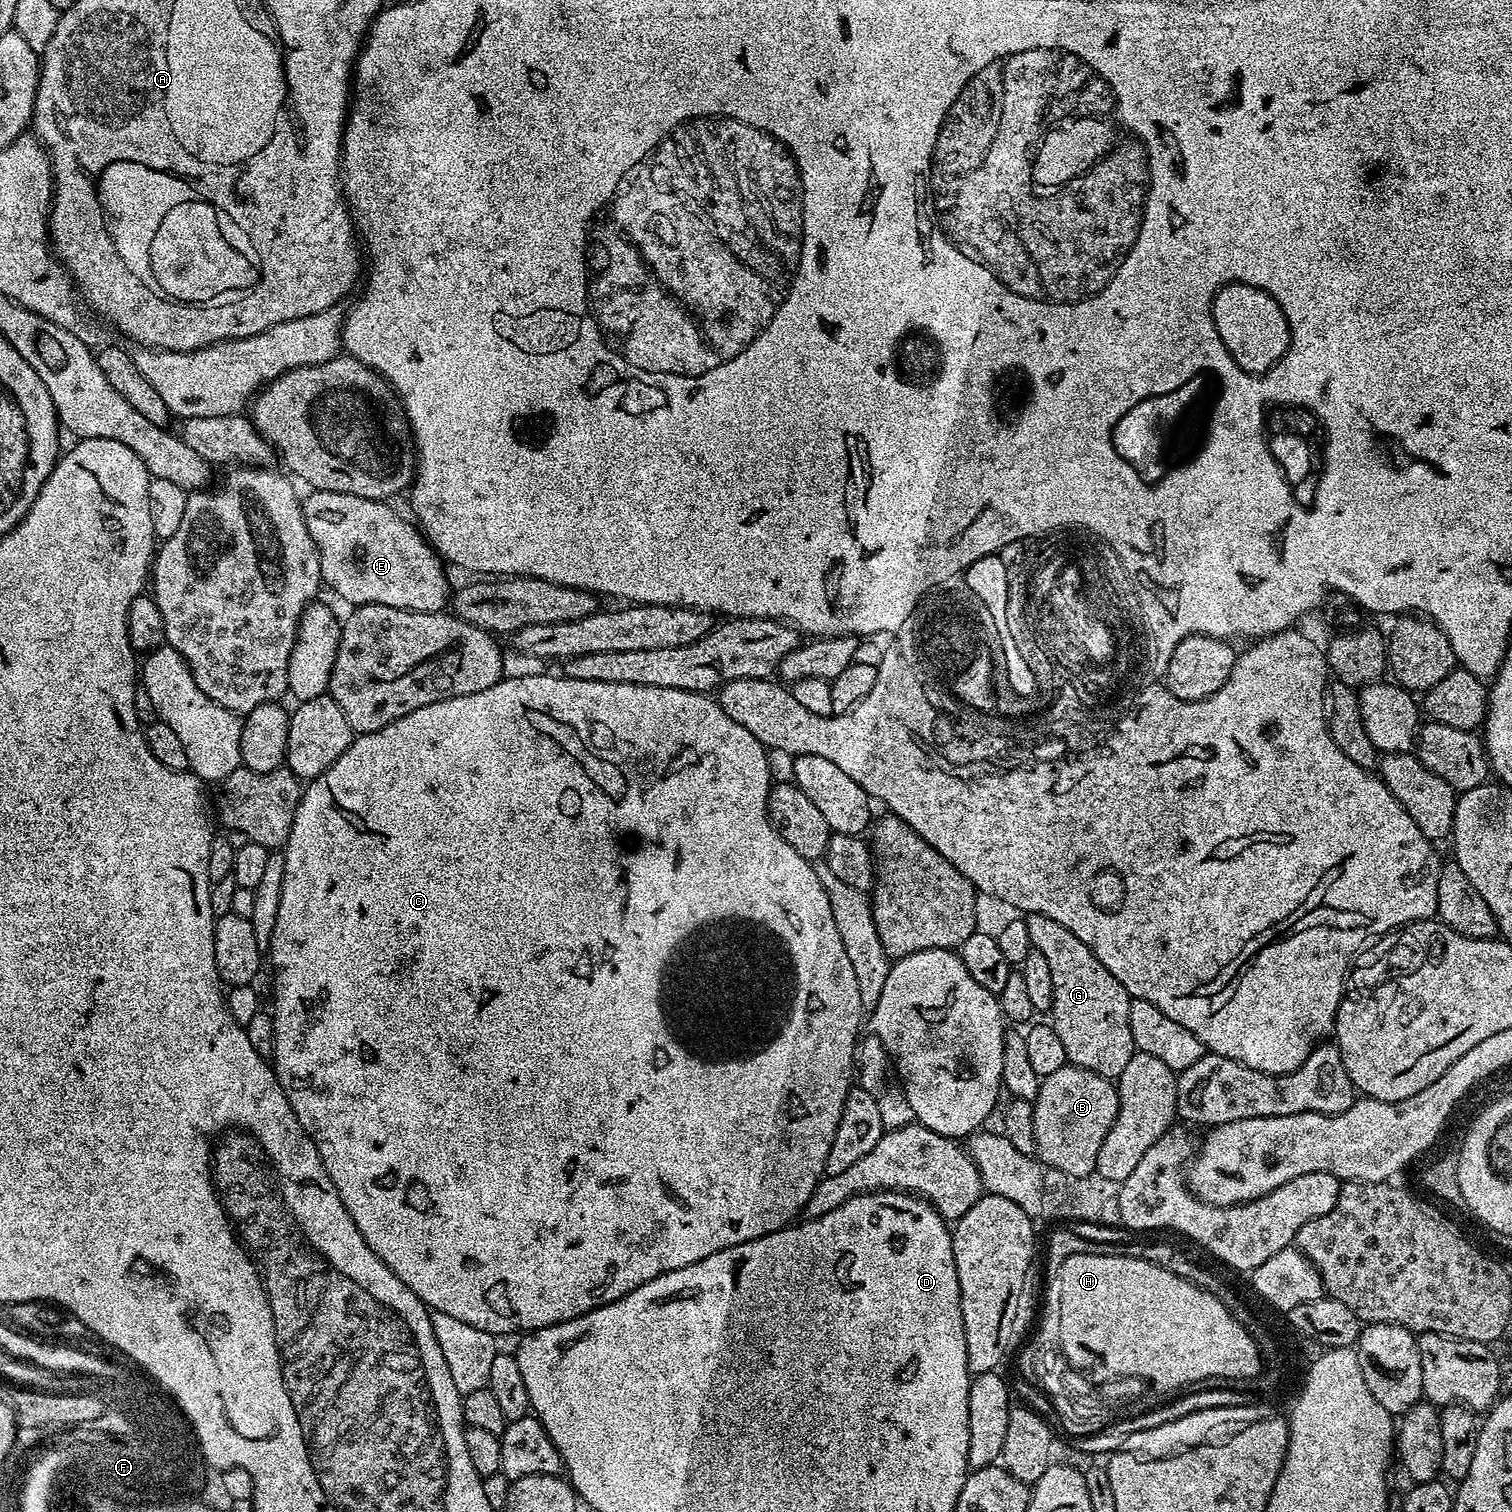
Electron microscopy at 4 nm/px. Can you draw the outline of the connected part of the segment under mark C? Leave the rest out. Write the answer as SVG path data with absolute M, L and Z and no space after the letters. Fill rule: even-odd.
M545 674L545 675L542 675L542 676L535 676L535 677L534 677L534 678L510 678L510 679L509 679L509 680L506 680L506 679L503 679L503 678L502 678L502 679L500 679L500 681L499 681L499 682L497 682L497 683L496 683L496 684L495 684L495 685L494 685L494 686L490 686L490 690L478 690L478 694L466 694L466 695L465 695L465 696L459 696L459 697L458 697L458 698L446 698L446 699L445 699L445 700L443 700L443 701L442 701L442 702L434 702L434 703L433 703L433 704L431 704L431 705L430 705L430 706L422 706L422 707L421 707L421 708L419 708L419 709L418 709L418 710L414 710L414 714L406 714L406 718L398 718L398 719L397 719L397 720L395 720L395 721L394 721L394 722L390 722L390 726L382 726L382 730L374 730L374 731L373 731L373 732L366 732L366 733L363 733L363 734L360 734L360 735L357 735L357 736L356 736L356 737L355 737L355 739L353 739L353 742L352 742L352 744L351 744L351 745L350 745L350 747L349 747L349 748L348 748L348 749L347 749L347 750L346 750L346 751L344 751L344 752L343 752L343 754L342 754L342 755L340 755L340 757L339 757L339 758L337 758L337 759L336 759L336 760L335 760L335 762L334 762L334 763L333 763L333 764L332 764L332 765L331 765L331 766L329 766L329 768L327 768L327 769L326 769L326 770L325 770L325 771L324 771L324 772L323 772L323 773L322 773L322 774L318 774L318 775L317 775L317 776L316 776L316 777L315 777L315 778L314 778L314 779L313 779L313 780L310 780L310 781L307 781L307 784L306 784L306 787L305 787L305 788L304 788L304 789L303 789L303 791L301 791L301 794L300 794L300 801L299 801L299 802L298 802L298 810L297 810L297 811L296 811L296 813L295 813L295 814L294 814L294 826L290 826L290 838L289 838L289 839L288 839L288 840L287 840L287 841L286 841L286 842L285 842L285 844L284 844L284 846L283 846L283 849L282 849L282 851L283 851L283 853L284 853L284 858L285 858L285 876L284 876L284 877L283 877L283 878L282 878L282 892L281 892L281 902L280 902L280 903L279 903L279 905L278 905L278 916L277 916L277 917L276 917L276 919L275 919L275 923L274 923L274 930L273 930L273 934L272 934L272 937L271 937L271 938L269 938L269 942L268 942L268 944L267 944L267 947L266 947L266 952L267 952L267 955L268 955L268 952L269 952L269 954L270 954L270 955L272 955L272 972L273 972L273 974L274 974L274 975L276 975L276 1008L275 1008L275 1007L273 1007L273 1008L272 1008L272 1009L271 1009L271 1013L272 1013L272 1021L273 1021L273 1022L274 1022L274 1050L273 1050L273 1051L272 1051L272 1055L271 1055L271 1057L270 1057L270 1060L271 1060L271 1063L272 1063L272 1064L273 1064L273 1065L274 1065L274 1067L275 1067L275 1069L276 1069L276 1077L277 1077L277 1078L278 1078L278 1082L279 1082L279 1083L280 1083L280 1085L281 1085L281 1086L282 1086L282 1090L283 1090L283 1091L284 1091L284 1093L285 1093L285 1094L286 1094L286 1098L287 1098L287 1099L288 1099L288 1101L289 1101L289 1102L290 1102L290 1106L291 1106L291 1107L292 1107L292 1109L293 1109L293 1110L294 1110L294 1114L295 1114L295 1115L296 1115L296 1117L297 1117L297 1118L298 1118L298 1122L299 1122L299 1123L300 1123L300 1125L301 1125L301 1126L302 1126L302 1130L306 1130L306 1134L307 1134L307 1135L308 1135L308 1136L309 1136L309 1137L310 1137L310 1139L311 1139L311 1140L312 1140L312 1141L313 1141L313 1142L314 1142L314 1146L318 1146L318 1154L319 1154L319 1155L320 1155L320 1157L321 1157L321 1158L322 1158L322 1166L326 1166L326 1174L330 1174L330 1182L334 1182L334 1190L335 1190L335 1191L336 1191L336 1192L337 1192L337 1193L338 1193L338 1195L340 1195L340 1197L341 1197L341 1198L342 1198L342 1206L346 1206L346 1210L347 1210L347 1211L348 1211L348 1213L349 1213L349 1214L350 1214L350 1218L354 1218L354 1226L358 1226L358 1230L359 1230L359 1231L360 1231L360 1233L361 1233L361 1234L362 1234L362 1238L366 1238L366 1246L370 1246L370 1250L374 1250L374 1254L378 1254L378 1258L382 1258L382 1262L386 1262L386 1266L387 1266L387 1267L388 1267L388 1269L389 1269L389 1270L390 1270L390 1271L392 1271L392 1272L393 1272L393 1273L394 1273L394 1274L398 1274L398 1278L402 1278L402 1282L406 1282L406 1286L410 1286L410 1290L414 1290L414 1294L418 1294L418 1298L419 1298L419 1299L420 1299L420 1301L421 1301L421 1302L422 1302L422 1303L423 1303L423 1304L425 1304L425 1306L427 1306L427 1308L429 1308L429 1309L430 1309L430 1310L431 1310L431 1311L433 1311L433 1312L436 1312L436 1311L444 1311L444 1312L445 1312L445 1313L446 1313L446 1314L450 1314L450 1316L451 1316L451 1317L453 1317L453 1318L458 1318L458 1319L459 1319L459 1321L463 1321L463 1322L466 1322L466 1323L467 1323L467 1325L471 1325L471 1326L474 1326L474 1327L478 1327L478 1328L479 1328L479 1330L484 1330L484 1331L488 1331L488 1332L491 1332L491 1333L493 1333L493 1334L500 1334L500 1332L516 1332L516 1333L515 1333L515 1334L527 1334L527 1333L529 1333L529 1332L535 1332L535 1331L536 1331L536 1329L538 1329L538 1328L545 1328L545 1327L546 1327L546 1326L554 1326L554 1325L555 1325L555 1324L561 1324L561 1323L562 1323L562 1322L566 1322L566 1321L567 1321L567 1320L573 1320L573 1319L574 1319L574 1318L578 1318L578 1317L579 1317L579 1316L581 1316L581 1315L582 1315L582 1314L586 1314L586 1313L587 1313L587 1312L589 1312L589 1311L590 1311L590 1310L594 1310L594 1309L595 1309L595 1308L601 1308L601 1307L602 1307L602 1306L606 1306L606 1305L607 1305L607 1304L609 1304L609 1303L610 1303L610 1302L614 1302L614 1301L615 1301L615 1300L617 1300L617 1299L618 1299L618 1298L622 1298L622 1297L623 1297L623 1296L625 1296L625 1295L626 1295L626 1294L630 1294L630 1290L638 1290L638 1286L642 1286L642 1285L643 1285L643 1284L645 1284L645 1283L646 1283L646 1282L650 1282L650 1281L651 1281L651 1280L653 1280L653 1279L654 1279L654 1278L658 1278L658 1277L659 1277L659 1276L660 1276L660 1275L661 1275L661 1274L662 1274L662 1273L663 1273L663 1272L669 1272L669 1271L670 1271L670 1270L682 1270L682 1266L690 1266L690 1265L691 1265L691 1264L693 1264L693 1263L694 1263L694 1262L702 1262L702 1258L710 1258L710 1254L718 1254L718 1250L722 1250L722 1249L723 1249L723 1248L729 1248L729 1247L730 1247L730 1246L738 1246L738 1245L739 1245L739 1244L741 1244L741 1243L742 1243L742 1242L750 1242L750 1241L751 1241L751 1240L757 1240L757 1239L758 1239L758 1238L762 1238L762 1237L763 1237L763 1236L765 1236L765 1235L766 1235L766 1234L770 1234L770 1233L771 1233L771 1232L777 1232L777 1230L778 1230L778 1229L779 1229L779 1228L786 1228L786 1227L789 1227L789 1225L791 1225L791 1224L792 1224L792 1223L793 1223L793 1221L795 1221L795 1220L796 1220L796 1219L797 1219L797 1217L799 1217L799 1216L800 1216L800 1215L801 1215L801 1213L803 1213L803 1211L804 1211L804 1206L805 1206L805 1204L806 1204L806 1202L807 1202L807 1201L808 1201L808 1199L809 1199L809 1198L810 1198L810 1194L811 1194L811 1193L812 1193L812 1192L813 1192L813 1190L814 1190L814 1189L816 1189L816 1183L818 1183L818 1181L819 1181L819 1180L820 1180L820 1178L821 1178L821 1176L823 1176L823 1175L824 1175L824 1163L825 1163L825 1162L826 1162L826 1158L827 1158L827 1157L828 1157L828 1155L829 1155L829 1154L830 1154L830 1142L834 1142L834 1130L838 1130L838 1118L842 1118L842 1106L843 1106L843 1105L844 1105L844 1103L845 1103L845 1102L846 1102L846 1094L847 1094L847 1093L848 1093L848 1089L849 1089L849 1087L850 1087L850 1081L848 1081L848 1079L850 1079L850 1078L851 1078L851 1079L853 1079L853 1076L854 1076L854 1061L855 1061L855 1058L856 1058L856 1046L857 1046L857 1043L858 1043L858 1041L859 1041L859 1040L860 1040L860 1039L861 1039L861 1036L860 1036L860 1016L861 1016L861 1017L863 1017L863 1016L864 1016L864 1015L865 1015L865 1010L864 1010L864 1007L863 1007L863 1006L862 1006L862 998L858 998L858 978L854 978L854 970L853 970L853 968L852 968L852 967L850 967L850 957L848 957L848 956L847 956L847 954L846 954L846 950L845 950L845 949L844 949L844 947L843 947L843 946L842 946L842 938L841 938L841 936L839 936L839 934L838 934L838 926L834 926L834 913L832 913L832 911L831 911L831 910L830 910L830 898L829 898L829 897L828 897L828 895L827 895L827 894L826 894L826 890L825 890L825 889L824 889L824 887L823 887L823 886L822 886L822 882L818 882L818 874L817 874L817 873L816 873L816 869L815 869L815 867L814 867L814 864L813 864L813 861L811 861L811 860L807 860L807 859L806 859L806 858L802 858L802 854L798 854L798 850L793 850L793 848L792 848L792 847L791 847L791 846L790 846L790 845L788 845L788 844L787 844L787 843L786 843L786 842L785 842L785 841L784 841L784 839L782 839L782 838L781 838L781 836L779 836L779 834L778 834L778 833L776 833L776 831L775 831L775 830L774 830L774 826L773 826L773 825L772 825L772 823L771 823L771 822L770 822L770 818L769 818L769 817L768 817L768 791L769 791L769 790L770 790L770 789L771 789L771 788L772 788L772 786L773 786L773 783L774 783L774 777L772 777L772 768L771 768L771 766L770 766L770 765L768 765L768 756L767 756L767 755L768 755L768 756L769 756L769 753L768 753L768 752L767 752L767 751L766 751L766 749L765 749L765 747L764 747L764 744L763 744L763 743L762 743L762 742L758 742L758 738L754 738L754 734L750 734L750 730L746 730L746 726L741 726L741 725L740 725L740 723L739 723L739 722L734 722L734 718L730 718L730 714L726 714L726 710L722 710L722 706L721 706L721 705L720 705L720 701L719 701L719 699L716 699L716 698L713 698L713 697L712 697L712 696L711 696L711 695L708 695L708 694L705 694L705 693L702 693L702 692L687 692L687 691L686 691L686 690L674 690L674 689L673 689L673 688L663 688L663 687L662 687L662 686L638 686L638 685L637 685L637 684L615 684L615 683L614 683L614 682L582 682L582 681L581 681L581 680L575 680L575 679L574 679L574 678L566 678L566 677L565 677L565 676L564 676L564 675L563 675L563 674L556 674L556 676L551 676L551 674Z

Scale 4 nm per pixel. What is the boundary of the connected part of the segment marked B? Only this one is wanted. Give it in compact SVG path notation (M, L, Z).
M1066 1063L1062 1070L1043 1077L1038 1098L1032 1101L1034 1110L1035 1155L1045 1169L1061 1171L1065 1178L1085 1178L1096 1171L1095 1162L1103 1139L1118 1116L1117 1085L1105 1076Z

